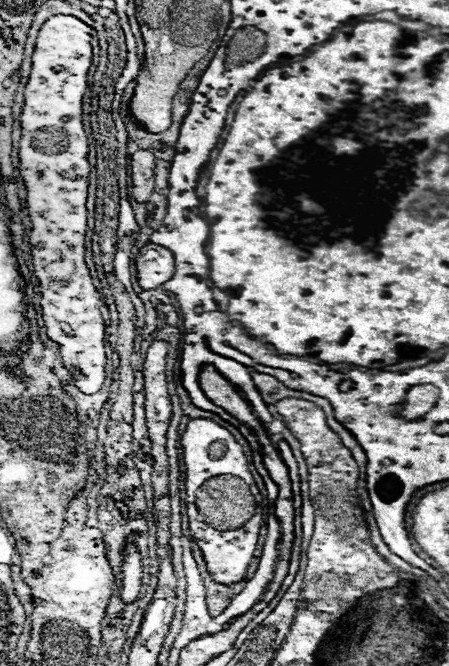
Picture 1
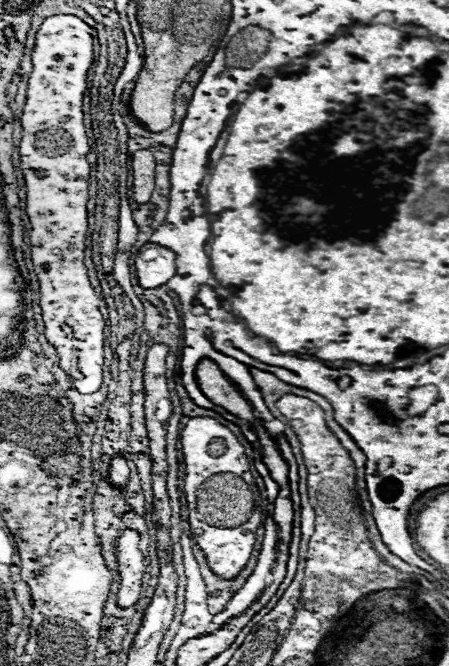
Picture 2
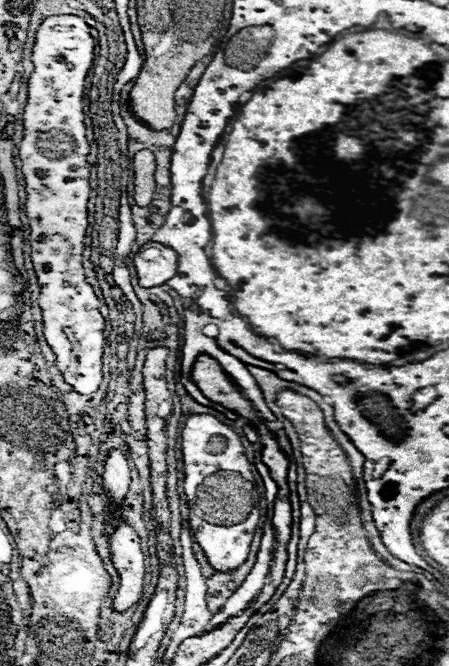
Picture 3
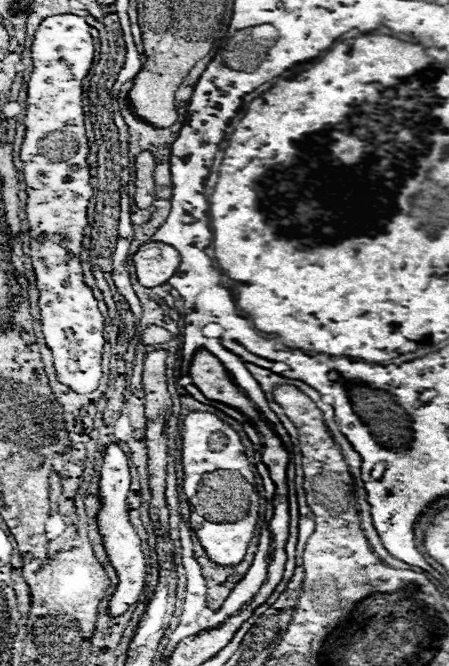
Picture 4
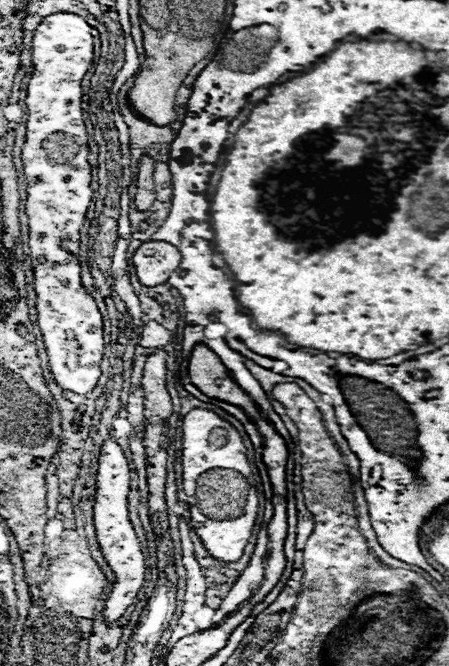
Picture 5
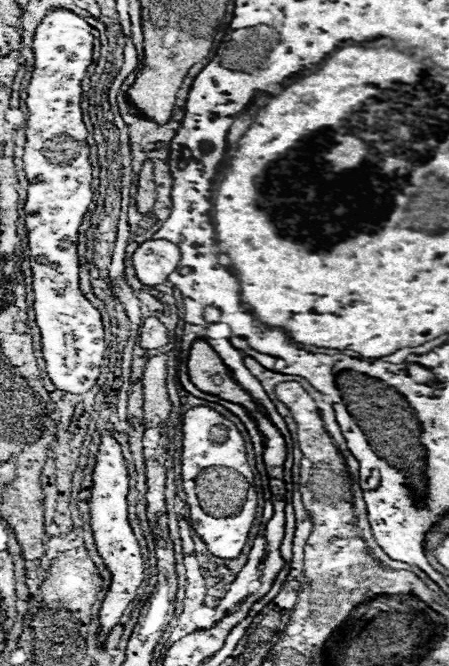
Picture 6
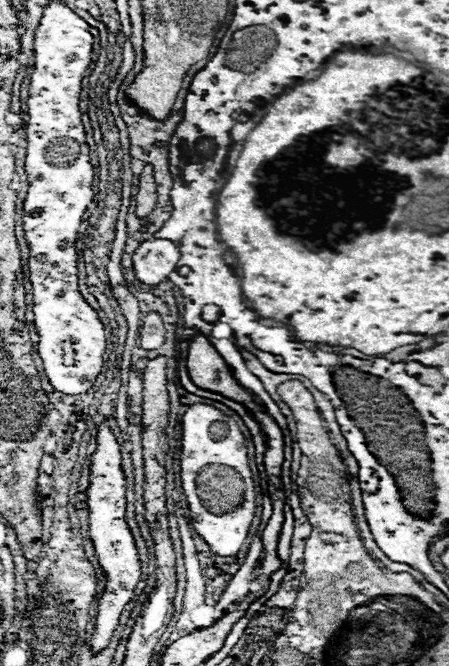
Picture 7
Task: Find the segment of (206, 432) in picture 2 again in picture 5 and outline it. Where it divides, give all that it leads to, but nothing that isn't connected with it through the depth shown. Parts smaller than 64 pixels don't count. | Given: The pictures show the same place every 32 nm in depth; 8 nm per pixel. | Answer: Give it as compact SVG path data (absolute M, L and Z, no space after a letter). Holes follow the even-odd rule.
M196 408L192 412L188 412L182 420L182 470L184 470L184 494L188 498L196 496L196 484L200 474L204 472L212 472L212 468L234 468L234 472L240 472L240 476L252 480L252 470L250 470L250 462L246 458L246 448L242 444L242 438L238 434L238 430L222 420L220 416L216 416L210 410L202 410Z

